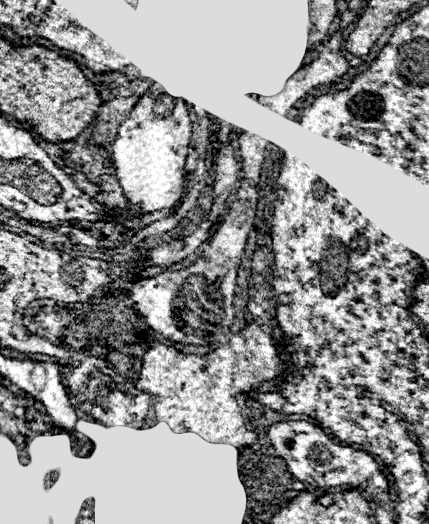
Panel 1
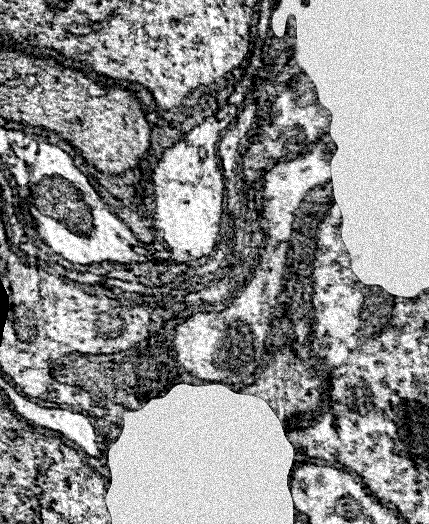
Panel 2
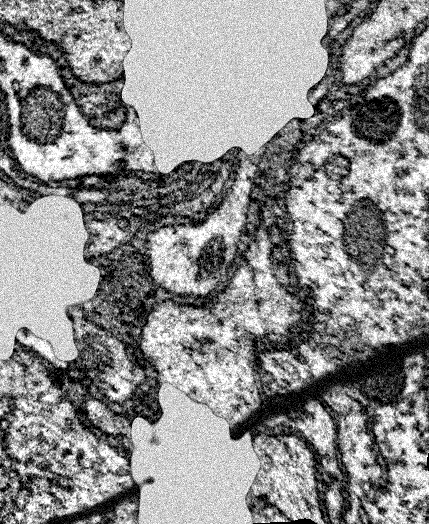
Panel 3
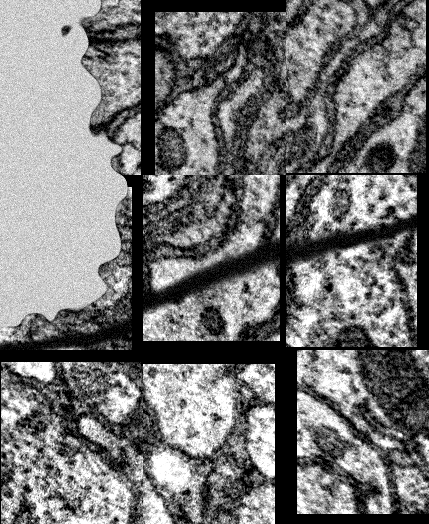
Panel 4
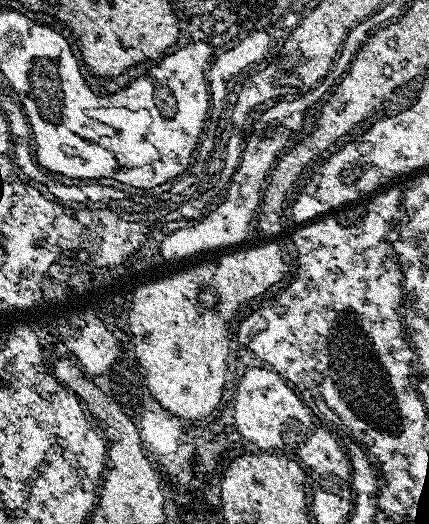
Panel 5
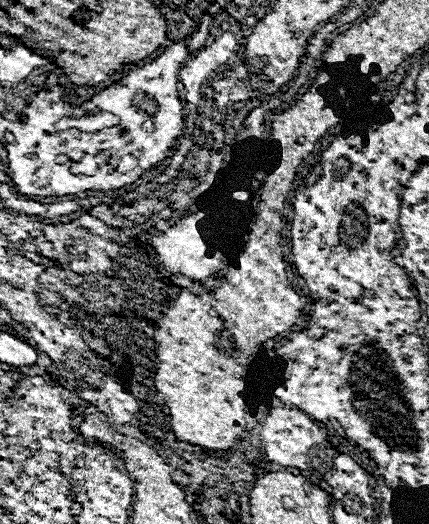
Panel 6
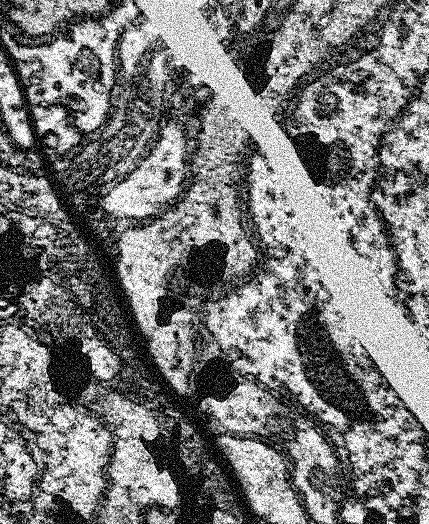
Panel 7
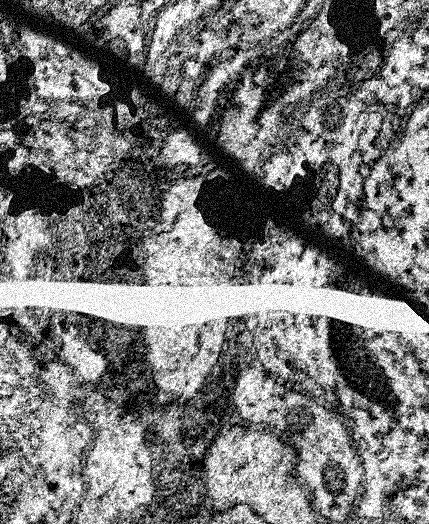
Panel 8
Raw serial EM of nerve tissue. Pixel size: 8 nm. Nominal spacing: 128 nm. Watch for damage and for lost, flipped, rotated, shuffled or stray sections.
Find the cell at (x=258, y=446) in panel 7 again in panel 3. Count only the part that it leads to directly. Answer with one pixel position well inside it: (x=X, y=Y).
(x=286, y=474)

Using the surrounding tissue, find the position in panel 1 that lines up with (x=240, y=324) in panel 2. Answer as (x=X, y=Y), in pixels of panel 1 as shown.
(x=203, y=271)

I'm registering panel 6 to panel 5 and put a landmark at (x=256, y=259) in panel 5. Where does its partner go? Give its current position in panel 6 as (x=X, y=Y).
(x=270, y=308)

